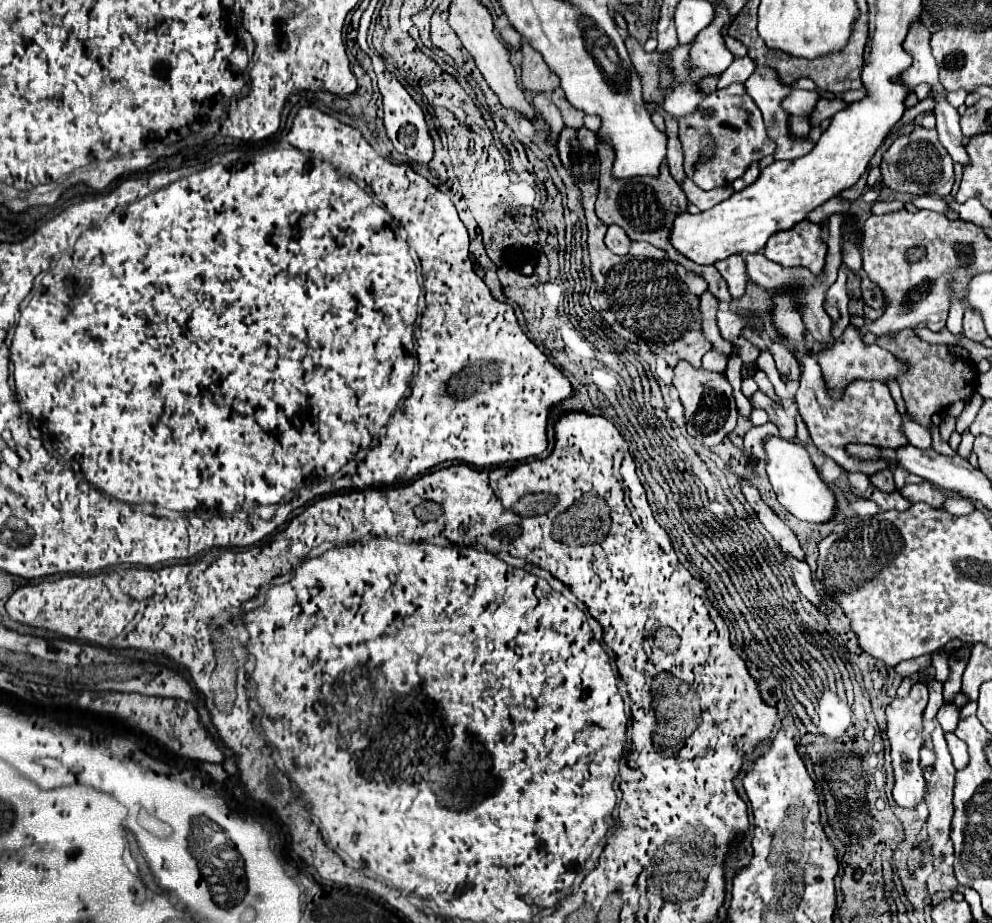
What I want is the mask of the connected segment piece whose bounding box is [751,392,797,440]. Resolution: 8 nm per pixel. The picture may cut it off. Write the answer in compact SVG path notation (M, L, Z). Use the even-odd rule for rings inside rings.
M757 392L755 396L751 396L751 402L753 402L753 406L757 406L757 408L767 412L769 420L779 428L781 438L785 438L785 440L793 440L795 438L795 434L797 434L795 432L795 420L791 416L787 416L777 402L767 398L763 392Z

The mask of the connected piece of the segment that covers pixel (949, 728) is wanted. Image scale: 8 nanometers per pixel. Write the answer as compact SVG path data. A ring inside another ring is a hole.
M945 704L937 712L937 718L939 718L945 732L955 732L955 728L959 724L959 708L955 708L953 704Z

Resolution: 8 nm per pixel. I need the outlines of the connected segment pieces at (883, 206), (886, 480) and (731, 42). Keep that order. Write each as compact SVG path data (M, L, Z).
M893 200L893 202L875 202L873 204L873 214L889 214L889 212L899 210L899 208L903 208L903 202L897 202L897 200Z
M883 470L881 474L873 474L871 476L871 484L883 492L893 492L897 490L895 488L895 482L893 482L893 472L891 470Z
M725 36L725 46L727 46L727 50L729 50L735 58L741 58L741 56L747 54L745 46L743 46L741 42L737 42L735 38L731 38L731 36Z

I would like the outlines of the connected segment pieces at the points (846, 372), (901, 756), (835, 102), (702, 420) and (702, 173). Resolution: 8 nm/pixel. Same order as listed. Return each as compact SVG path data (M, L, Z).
M853 324L847 326L843 336L829 350L817 354L817 362L823 368L823 378L827 382L827 388L835 398L839 398L843 388L853 380L861 378L861 380L887 382L889 378L895 378L897 374L901 374L901 370L905 370L905 364L899 364L897 358L893 358L893 354L889 354L887 350L879 348L877 344L865 344L861 330L855 328Z
M917 682L911 692L903 698L895 698L887 706L887 736L891 742L891 758L893 758L893 770L895 770L895 788L893 798L897 806L901 808L913 808L921 802L925 792L925 778L919 766L919 750L923 746L923 714L929 700L927 684Z
M821 98L821 108L815 108L815 110L811 112L811 116L809 116L809 124L811 124L811 128L819 126L823 120L833 118L833 116L835 116L839 110L843 110L845 106L847 106L847 102L841 100L841 98L831 98L831 100Z
M681 360L675 366L673 386L677 388L681 404L685 408L687 430L689 430L691 436L701 438L705 446L715 446L729 432L733 432L735 422L737 422L737 404L735 404L735 398L733 398L733 388L727 382L725 374L709 372L709 370L703 370L703 368L693 368L689 362Z
M735 82L723 90L715 90L715 92L707 94L703 98L701 106L697 108L697 114L691 114L689 118L679 118L679 140L681 140L683 152L685 152L685 174L703 190L731 184L733 180L737 180L745 174L749 164L759 162L761 158L775 152L775 142L765 132L761 110L753 102L753 98L747 94L743 82Z

